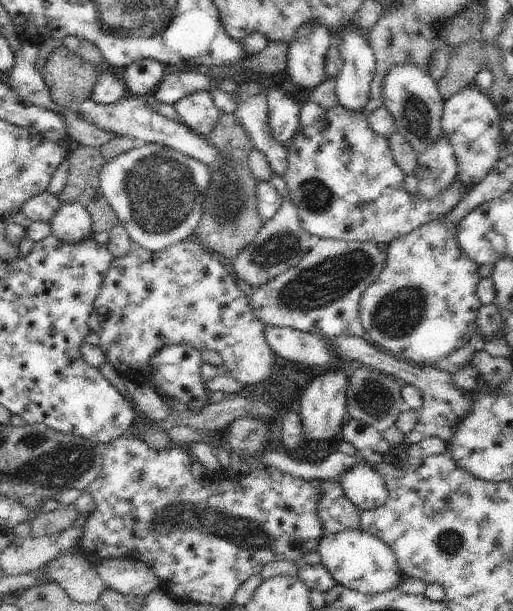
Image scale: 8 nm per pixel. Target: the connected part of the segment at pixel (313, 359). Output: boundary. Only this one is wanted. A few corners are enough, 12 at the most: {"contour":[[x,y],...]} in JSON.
{"contour":[[289,326],[265,327],[277,355],[325,367],[337,358],[315,333]]}

